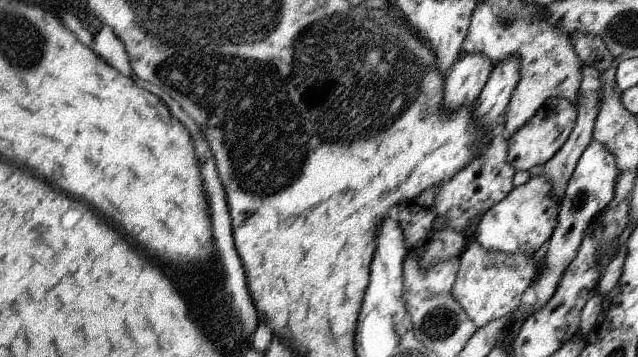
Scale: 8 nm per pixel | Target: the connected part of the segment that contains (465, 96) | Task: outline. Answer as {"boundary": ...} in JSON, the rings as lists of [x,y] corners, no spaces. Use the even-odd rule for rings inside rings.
{"boundary":[[[463,52],[444,78],[442,100],[445,110],[459,111],[464,107],[472,107],[489,81],[493,67],[493,62],[484,55]]]}

